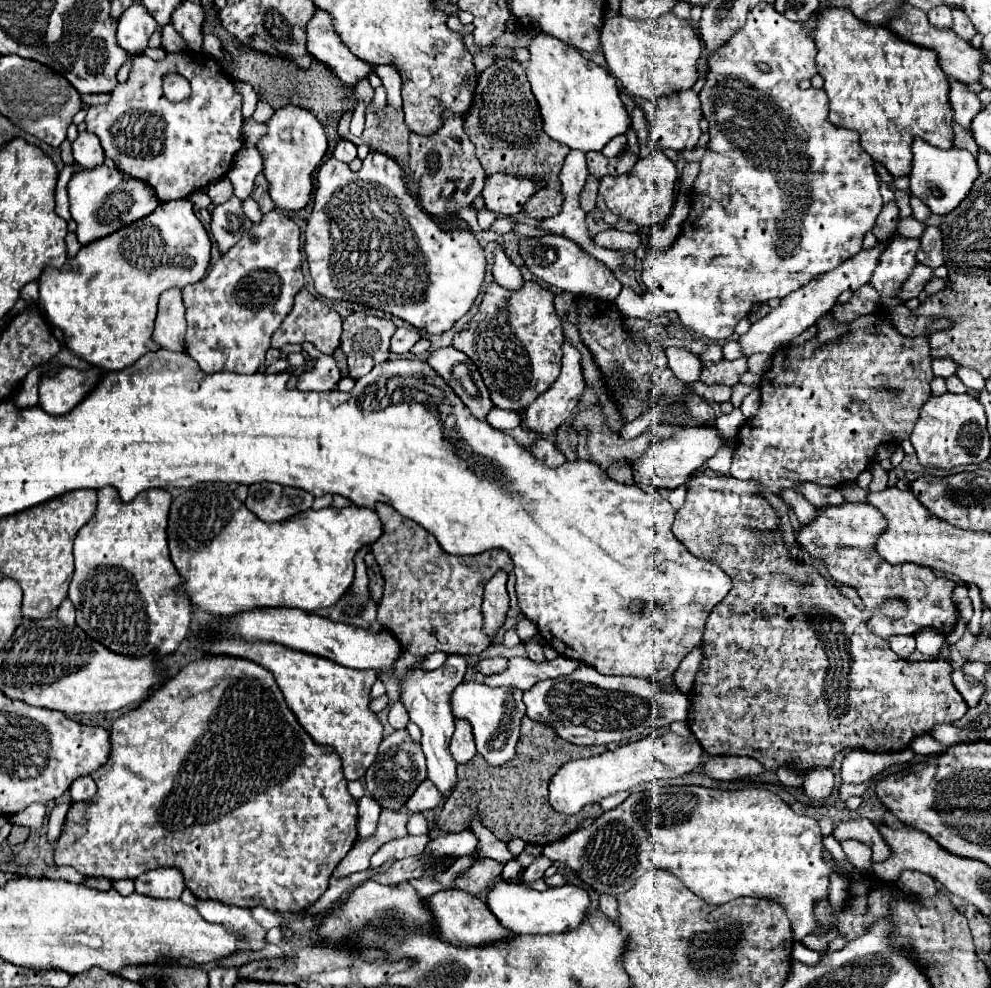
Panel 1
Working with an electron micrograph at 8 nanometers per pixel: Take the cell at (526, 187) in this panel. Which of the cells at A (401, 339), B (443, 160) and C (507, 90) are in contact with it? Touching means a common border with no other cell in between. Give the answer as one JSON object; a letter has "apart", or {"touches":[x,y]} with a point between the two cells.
{"A":"apart","B":{"touches":[483,186]},"C":{"touches":[521,177]}}

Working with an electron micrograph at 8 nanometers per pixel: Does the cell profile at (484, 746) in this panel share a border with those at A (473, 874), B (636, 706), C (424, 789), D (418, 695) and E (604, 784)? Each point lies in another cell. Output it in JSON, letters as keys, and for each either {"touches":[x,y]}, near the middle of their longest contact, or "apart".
{"A":"apart","B":{"touches":[523,703]},"C":"apart","D":{"touches":[450,695]},"E":"apart"}

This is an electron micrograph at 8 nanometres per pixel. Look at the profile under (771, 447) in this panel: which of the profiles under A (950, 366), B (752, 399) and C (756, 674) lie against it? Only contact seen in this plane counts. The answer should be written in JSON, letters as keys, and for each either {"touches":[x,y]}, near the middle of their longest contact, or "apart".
{"A":{"touches":[932,369]},"B":{"touches":[758,405]},"C":{"touches":[753,479]}}

